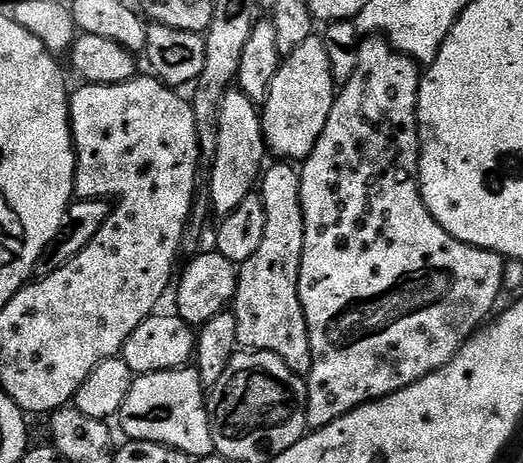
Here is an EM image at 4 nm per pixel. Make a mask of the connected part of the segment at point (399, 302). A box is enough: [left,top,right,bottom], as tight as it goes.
[298,37,503,429]

